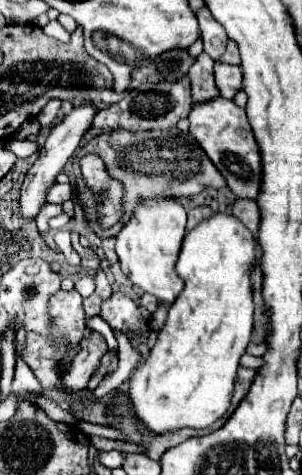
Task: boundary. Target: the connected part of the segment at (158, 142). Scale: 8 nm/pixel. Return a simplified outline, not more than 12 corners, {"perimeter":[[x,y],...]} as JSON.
{"perimeter":[[109,130],[81,148],[141,198],[193,196],[225,180],[191,132]]}

